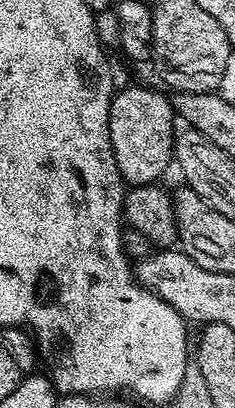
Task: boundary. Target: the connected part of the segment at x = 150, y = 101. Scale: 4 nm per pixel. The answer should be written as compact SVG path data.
M125 87L114 94L109 106L109 132L115 165L129 187L157 183L175 159L175 112L170 96L153 87Z

